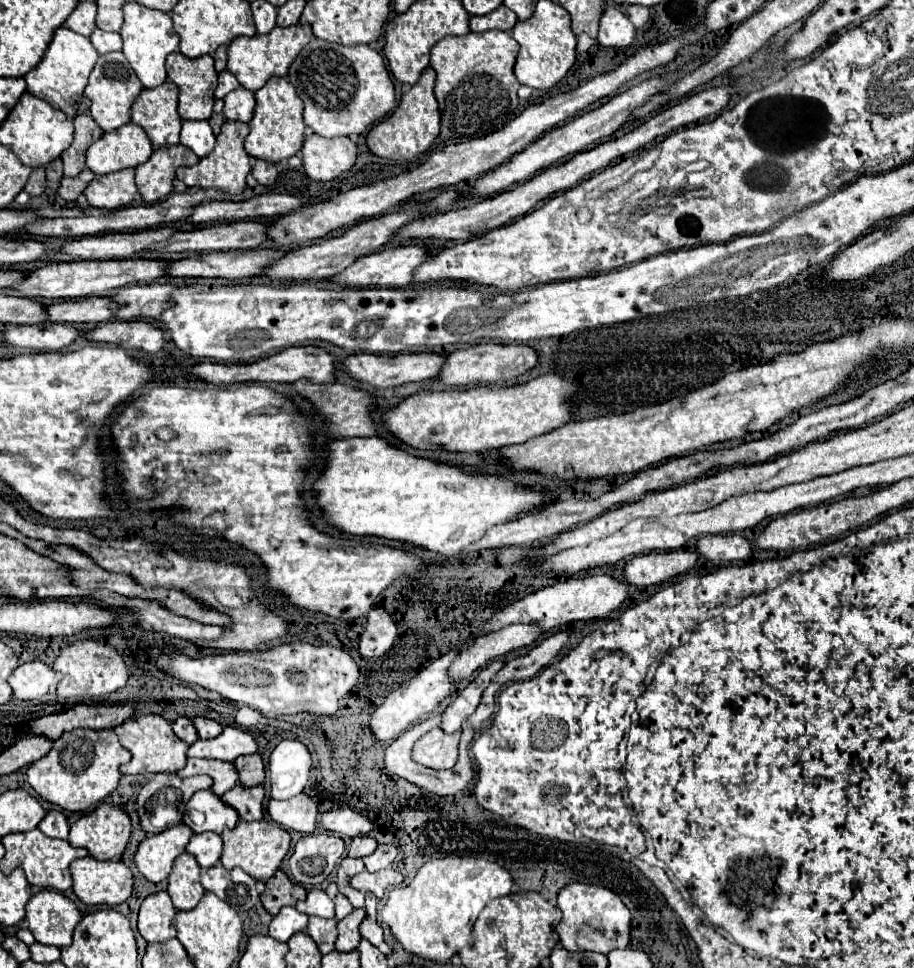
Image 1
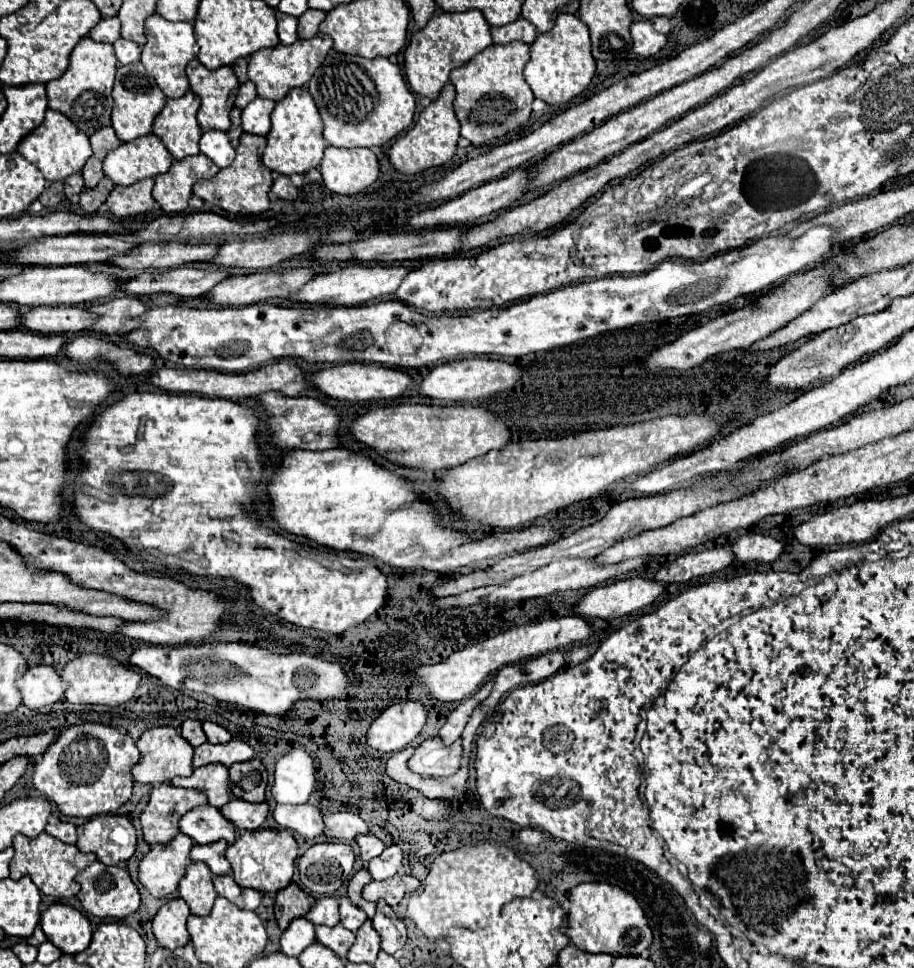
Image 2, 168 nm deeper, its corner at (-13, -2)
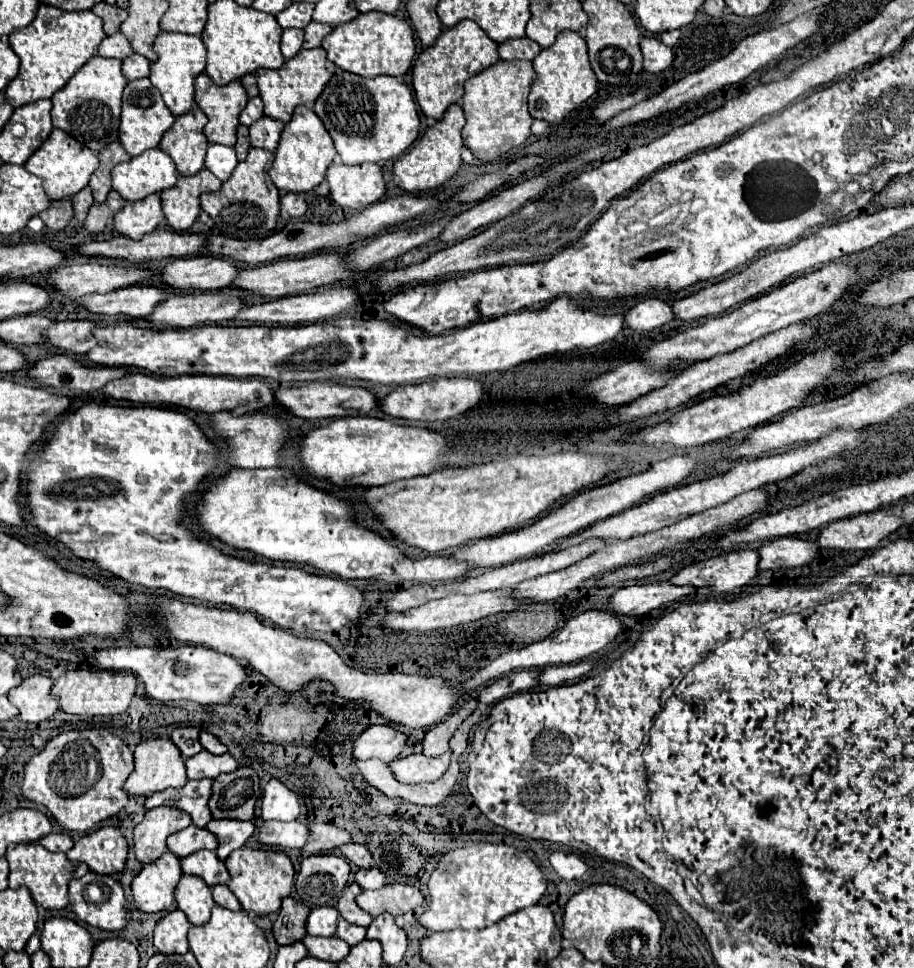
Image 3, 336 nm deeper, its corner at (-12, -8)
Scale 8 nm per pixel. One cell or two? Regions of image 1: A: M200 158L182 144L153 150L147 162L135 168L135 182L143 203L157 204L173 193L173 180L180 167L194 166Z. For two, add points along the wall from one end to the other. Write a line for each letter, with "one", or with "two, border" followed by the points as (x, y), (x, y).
A: one

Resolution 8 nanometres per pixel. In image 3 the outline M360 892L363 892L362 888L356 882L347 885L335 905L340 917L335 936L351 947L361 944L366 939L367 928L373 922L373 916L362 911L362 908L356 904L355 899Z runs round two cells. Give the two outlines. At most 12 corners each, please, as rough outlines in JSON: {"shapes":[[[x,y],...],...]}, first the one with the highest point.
{"shapes":[[[356,882],[347,885],[335,907],[341,919],[367,929],[373,916],[356,904],[363,892]],[[340,918],[335,936],[354,947],[366,939],[366,928]]]}

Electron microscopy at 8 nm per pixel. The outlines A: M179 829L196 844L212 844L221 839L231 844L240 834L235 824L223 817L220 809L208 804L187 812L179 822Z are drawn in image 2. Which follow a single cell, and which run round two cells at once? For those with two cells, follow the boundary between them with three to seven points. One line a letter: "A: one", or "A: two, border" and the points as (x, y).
A: one

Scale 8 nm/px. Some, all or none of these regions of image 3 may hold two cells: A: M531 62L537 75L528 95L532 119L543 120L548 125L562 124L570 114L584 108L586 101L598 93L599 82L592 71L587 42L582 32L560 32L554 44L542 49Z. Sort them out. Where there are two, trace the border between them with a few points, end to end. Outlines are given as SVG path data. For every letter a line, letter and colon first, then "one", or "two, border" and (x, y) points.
A: one

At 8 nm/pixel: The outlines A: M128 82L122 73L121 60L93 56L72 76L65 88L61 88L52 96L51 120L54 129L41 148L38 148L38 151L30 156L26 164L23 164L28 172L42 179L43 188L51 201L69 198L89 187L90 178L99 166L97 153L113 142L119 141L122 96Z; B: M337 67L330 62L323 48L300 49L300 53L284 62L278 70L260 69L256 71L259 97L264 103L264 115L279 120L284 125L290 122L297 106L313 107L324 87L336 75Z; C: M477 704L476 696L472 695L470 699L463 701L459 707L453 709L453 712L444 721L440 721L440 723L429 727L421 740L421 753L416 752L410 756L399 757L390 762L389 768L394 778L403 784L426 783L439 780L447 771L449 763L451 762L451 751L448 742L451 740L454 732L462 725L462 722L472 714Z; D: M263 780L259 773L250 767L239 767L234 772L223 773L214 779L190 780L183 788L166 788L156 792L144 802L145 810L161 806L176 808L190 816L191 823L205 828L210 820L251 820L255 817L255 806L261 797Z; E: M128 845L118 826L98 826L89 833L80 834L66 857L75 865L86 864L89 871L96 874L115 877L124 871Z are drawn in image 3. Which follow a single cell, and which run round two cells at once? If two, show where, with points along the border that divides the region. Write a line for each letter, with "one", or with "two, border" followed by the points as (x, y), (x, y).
A: two, border (54, 128), (62, 129), (96, 153)
B: one
C: two, border (449, 751), (445, 751), (437, 756), (421, 753)
D: two, border (213, 779), (211, 791), (207, 799), (209, 814), (213, 819)
E: one

